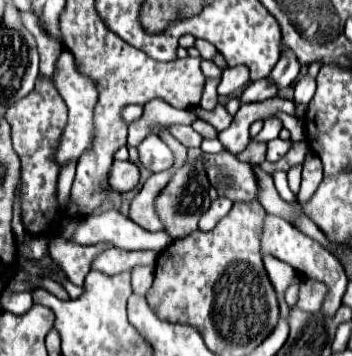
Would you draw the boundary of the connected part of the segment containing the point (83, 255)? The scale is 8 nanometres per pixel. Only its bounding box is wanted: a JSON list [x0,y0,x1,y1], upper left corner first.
[50,237,102,287]

